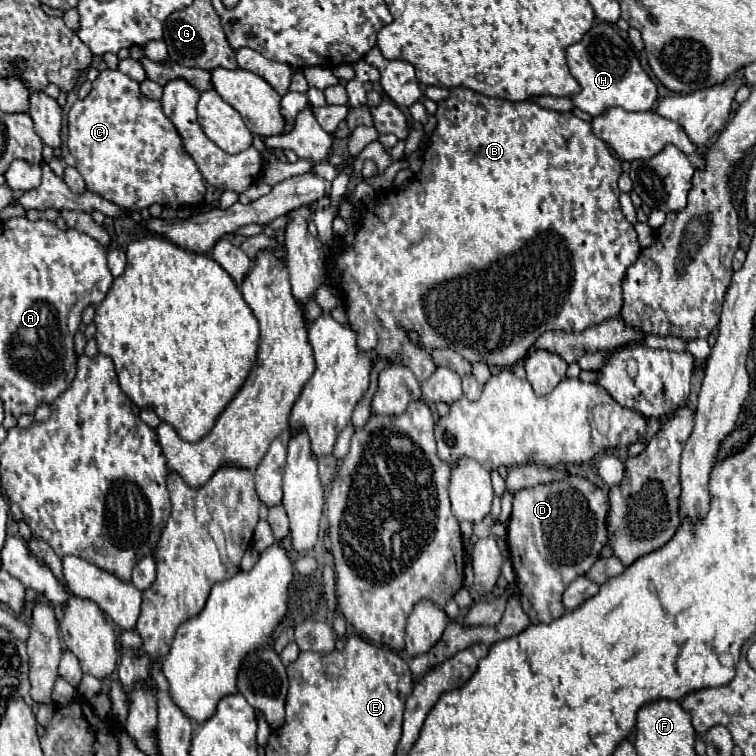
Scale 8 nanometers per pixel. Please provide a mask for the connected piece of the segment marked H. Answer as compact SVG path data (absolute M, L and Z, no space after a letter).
M595 24L581 42L567 48L567 62L573 78L581 84L581 92L571 100L577 108L591 116L601 116L609 108L625 108L629 112L647 112L653 110L657 102L657 84L641 68L631 46L619 36L619 32L607 24Z

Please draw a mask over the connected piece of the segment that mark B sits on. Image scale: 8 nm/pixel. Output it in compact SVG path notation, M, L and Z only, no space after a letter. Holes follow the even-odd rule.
M453 88L449 98L437 104L437 128L431 134L431 144L425 150L423 164L415 180L405 190L389 190L373 196L367 206L361 210L355 242L349 246L341 242L341 250L331 254L333 272L337 274L335 290L341 294L347 318L351 328L357 334L357 348L363 352L375 352L377 360L387 360L391 364L407 366L417 380L427 380L435 372L433 350L449 348L459 352L471 364L485 362L489 366L513 366L525 358L535 340L547 330L561 332L583 332L589 326L595 326L607 318L613 318L621 312L623 296L621 286L627 276L627 268L637 262L641 246L637 242L635 228L625 220L619 206L619 188L617 178L621 170L619 158L613 150L599 140L589 122L579 120L571 112L555 112L541 108L535 102L507 102L501 98L489 98L467 88ZM535 240L537 240L537 282L535 282ZM409 332L419 334L419 342L411 342Z

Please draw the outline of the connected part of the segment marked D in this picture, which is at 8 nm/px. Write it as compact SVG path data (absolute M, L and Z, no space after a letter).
M581 476L515 492L513 514L507 522L507 542L517 588L531 600L539 622L549 624L565 614L561 602L565 588L571 580L589 572L607 544L607 514L609 502L603 490Z

